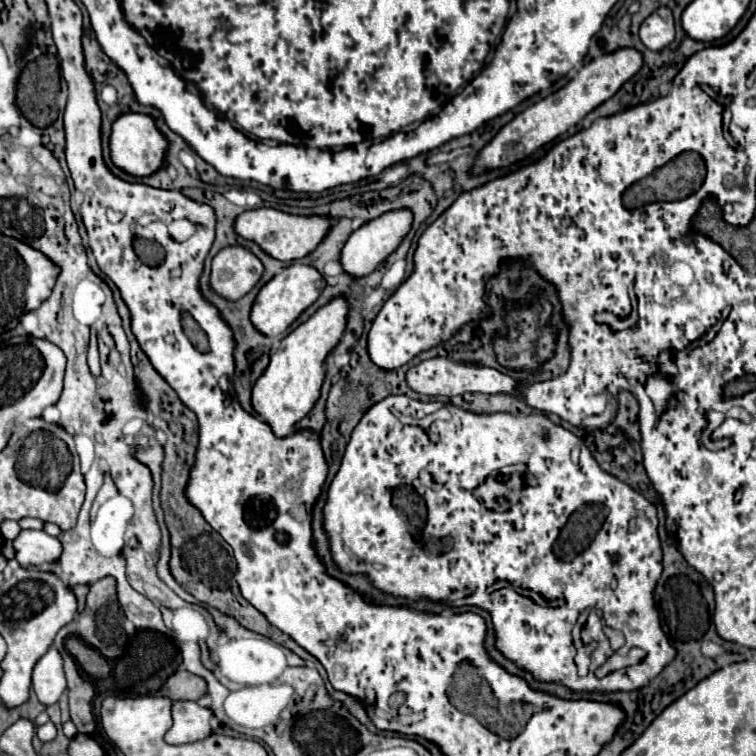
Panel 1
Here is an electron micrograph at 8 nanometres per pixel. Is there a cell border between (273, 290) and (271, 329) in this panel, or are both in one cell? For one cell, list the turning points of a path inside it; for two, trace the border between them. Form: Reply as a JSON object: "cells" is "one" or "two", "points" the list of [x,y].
{"cells":"one","points":[[266,303],[272,323]]}

